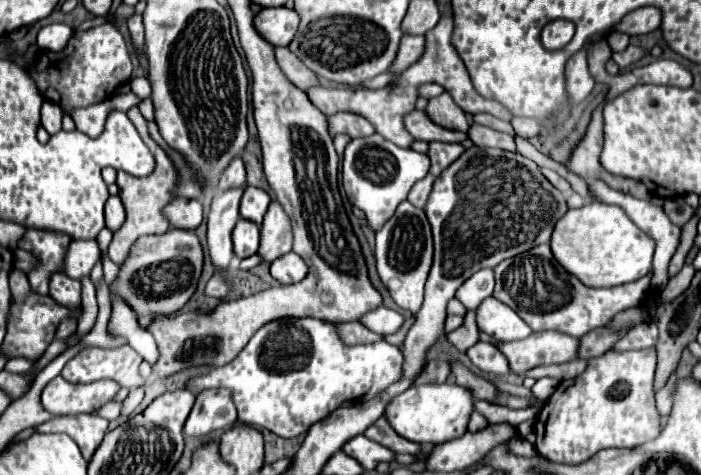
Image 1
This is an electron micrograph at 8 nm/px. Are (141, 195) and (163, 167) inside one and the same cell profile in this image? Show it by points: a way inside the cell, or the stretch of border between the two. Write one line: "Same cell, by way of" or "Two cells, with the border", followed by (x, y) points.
Same cell, by way of (153, 181)

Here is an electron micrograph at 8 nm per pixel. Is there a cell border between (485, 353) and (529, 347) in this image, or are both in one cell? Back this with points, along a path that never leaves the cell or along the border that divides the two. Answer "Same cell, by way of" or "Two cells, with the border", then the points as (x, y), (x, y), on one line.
Two cells, with the border (480, 341), (493, 344), (506, 357), (510, 369), (510, 375)

